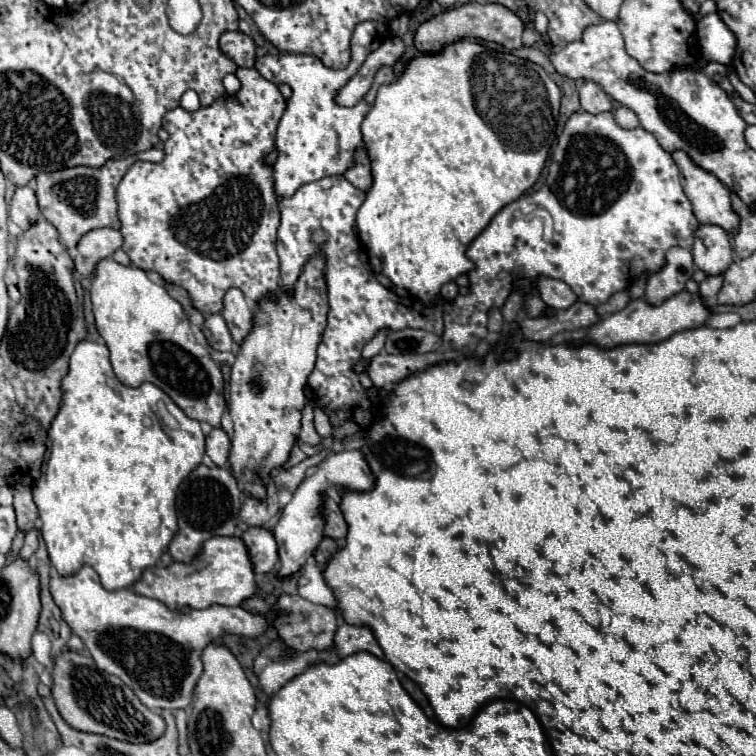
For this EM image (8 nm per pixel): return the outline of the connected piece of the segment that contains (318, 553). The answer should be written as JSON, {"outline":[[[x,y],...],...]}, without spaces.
{"outline":[[[323,538],[323,542],[321,542],[321,544],[317,546],[317,550],[315,550],[315,560],[323,566],[323,564],[327,564],[327,560],[329,560],[337,550],[339,550],[339,546],[337,546],[335,540]]]}

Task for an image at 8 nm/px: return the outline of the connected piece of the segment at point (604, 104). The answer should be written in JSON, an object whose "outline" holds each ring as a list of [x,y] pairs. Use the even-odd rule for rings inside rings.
{"outline":[[[577,84],[579,86],[579,100],[581,100],[581,110],[589,114],[601,114],[601,112],[611,112],[613,110],[613,100],[597,88],[597,84]]]}

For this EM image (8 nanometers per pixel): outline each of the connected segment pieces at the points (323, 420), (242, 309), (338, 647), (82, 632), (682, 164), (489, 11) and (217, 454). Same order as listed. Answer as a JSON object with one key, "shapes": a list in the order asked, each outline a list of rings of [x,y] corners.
{"shapes":[[[[313,406],[313,414],[315,414],[315,428],[323,438],[331,436],[331,428],[329,428],[329,418],[325,416],[325,412],[321,412],[319,406]]],[[[231,288],[225,296],[225,308],[221,312],[221,316],[225,318],[233,342],[235,344],[243,344],[245,336],[251,332],[253,328],[253,314],[249,308],[249,302],[245,300],[245,296],[241,294],[241,290]]],[[[347,622],[339,624],[335,634],[335,652],[337,656],[349,656],[349,652],[373,652],[377,658],[383,658],[383,650],[377,644],[371,628],[367,626],[351,626]]],[[[83,566],[73,576],[53,574],[49,588],[51,588],[51,596],[53,596],[55,604],[59,606],[61,614],[63,614],[63,620],[69,624],[73,634],[77,634],[85,642],[97,668],[101,668],[103,672],[109,672],[113,676],[119,676],[149,710],[171,710],[173,712],[179,708],[185,710],[191,704],[195,684],[203,674],[201,652],[205,646],[215,644],[225,634],[237,634],[243,638],[259,638],[269,628],[267,618],[263,614],[249,612],[241,606],[213,604],[203,610],[183,612],[183,610],[171,610],[163,602],[135,594],[133,590],[109,592],[101,586],[97,572],[89,566]]],[[[673,152],[673,160],[679,168],[681,186],[693,204],[693,214],[699,224],[719,226],[733,236],[739,228],[739,216],[731,208],[729,190],[713,174],[697,168],[685,152]]],[[[469,2],[469,4],[461,4],[453,10],[441,12],[439,16],[423,22],[417,28],[415,34],[415,48],[421,54],[437,54],[441,52],[447,44],[459,42],[463,38],[479,38],[479,40],[487,40],[487,42],[497,42],[509,50],[513,48],[521,48],[521,34],[525,30],[525,24],[521,18],[517,18],[513,12],[509,12],[509,8],[501,6],[501,4],[479,4],[479,2]]],[[[213,428],[207,436],[207,454],[219,468],[227,468],[227,456],[229,456],[229,436],[221,428]]]]}

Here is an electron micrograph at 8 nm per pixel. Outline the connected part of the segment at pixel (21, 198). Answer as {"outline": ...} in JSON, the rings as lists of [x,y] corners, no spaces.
{"outline":[[[25,186],[25,188],[15,190],[11,208],[9,208],[9,216],[21,230],[27,230],[29,226],[33,226],[41,220],[41,210],[39,210],[33,188]]]}

